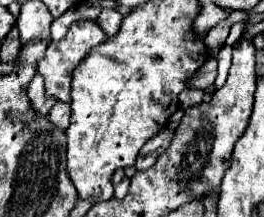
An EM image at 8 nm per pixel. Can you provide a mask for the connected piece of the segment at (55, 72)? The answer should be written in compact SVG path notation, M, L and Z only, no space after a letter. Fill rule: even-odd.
M77 21L69 27L69 33L61 41L51 41L51 45L45 51L45 57L39 61L39 75L45 79L45 95L57 99L59 103L71 103L69 91L71 91L71 75L73 69L87 57L87 53L101 45L107 37L103 37L103 31L95 21Z

